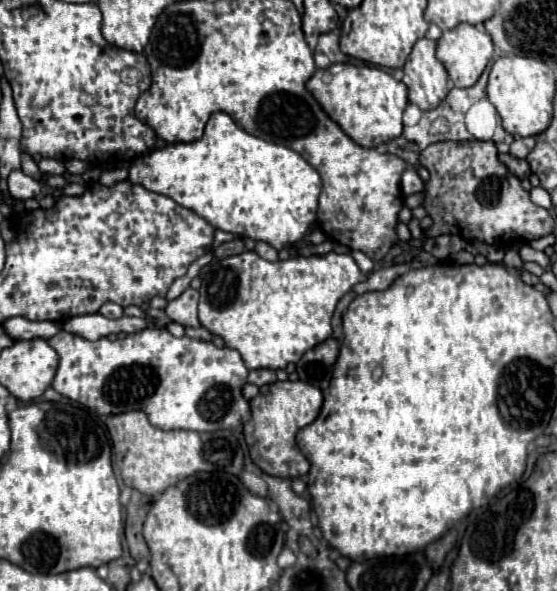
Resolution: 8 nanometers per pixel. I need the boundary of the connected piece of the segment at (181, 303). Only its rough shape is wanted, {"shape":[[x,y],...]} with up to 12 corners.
{"shape":[[188,288],[168,302],[170,320],[198,328],[198,290]]}

